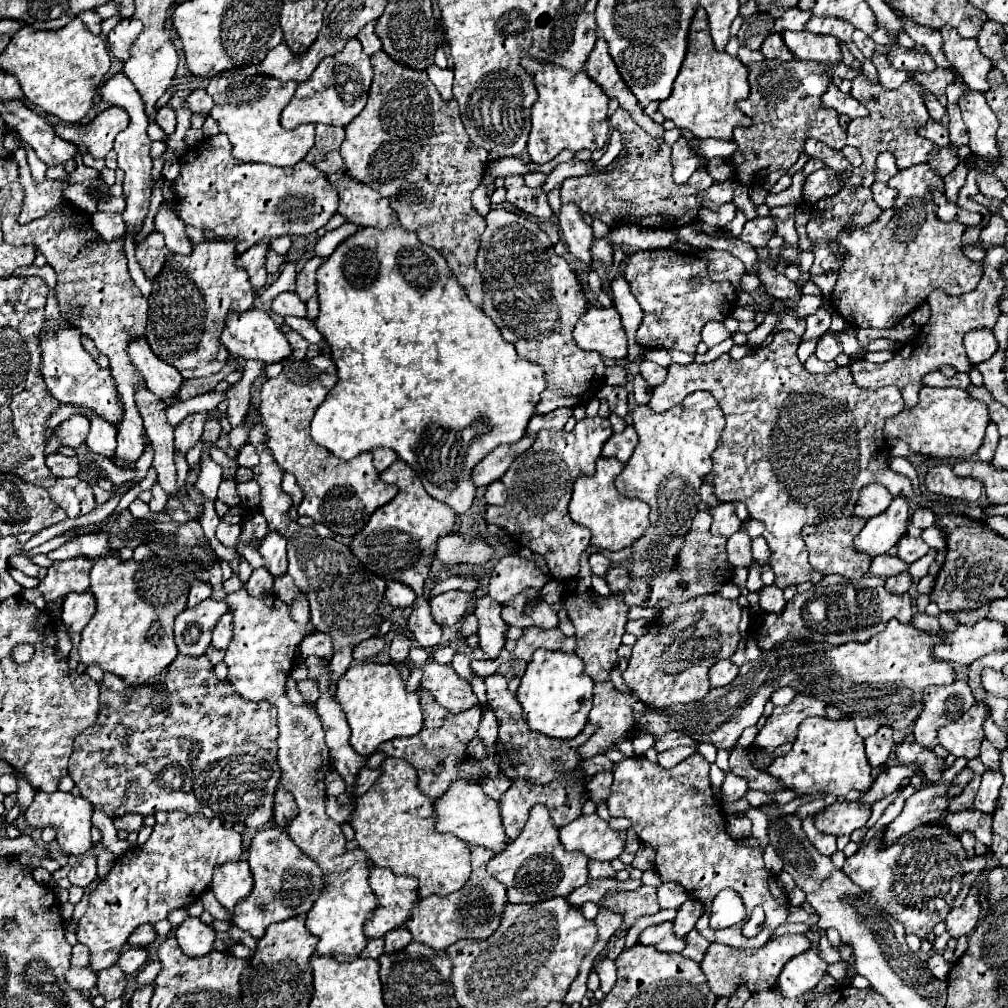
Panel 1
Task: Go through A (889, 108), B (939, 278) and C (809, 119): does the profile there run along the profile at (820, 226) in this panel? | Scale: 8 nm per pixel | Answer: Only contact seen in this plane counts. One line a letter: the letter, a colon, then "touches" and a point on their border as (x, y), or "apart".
A: touches (855, 186)
B: touches (858, 226)
C: apart

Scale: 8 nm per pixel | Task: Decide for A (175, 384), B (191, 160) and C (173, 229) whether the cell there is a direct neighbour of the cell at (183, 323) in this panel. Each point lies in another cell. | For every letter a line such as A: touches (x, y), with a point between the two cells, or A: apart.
A: touches (161, 359)
B: touches (229, 238)
C: touches (183, 254)

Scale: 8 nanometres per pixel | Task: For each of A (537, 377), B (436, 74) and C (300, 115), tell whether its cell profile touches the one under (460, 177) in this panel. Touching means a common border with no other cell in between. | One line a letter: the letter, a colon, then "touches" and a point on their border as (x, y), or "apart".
A: touches (445, 261)
B: touches (436, 87)
C: touches (368, 92)

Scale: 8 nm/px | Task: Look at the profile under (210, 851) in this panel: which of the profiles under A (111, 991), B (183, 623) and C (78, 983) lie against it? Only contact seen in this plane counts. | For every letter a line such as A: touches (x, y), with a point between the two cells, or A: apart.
A: touches (105, 968)
B: apart
C: touches (92, 969)

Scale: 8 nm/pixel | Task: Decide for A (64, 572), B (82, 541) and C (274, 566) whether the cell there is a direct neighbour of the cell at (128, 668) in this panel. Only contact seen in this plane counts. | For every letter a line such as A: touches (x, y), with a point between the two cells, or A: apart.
A: touches (90, 575)
B: touches (102, 557)
C: apart

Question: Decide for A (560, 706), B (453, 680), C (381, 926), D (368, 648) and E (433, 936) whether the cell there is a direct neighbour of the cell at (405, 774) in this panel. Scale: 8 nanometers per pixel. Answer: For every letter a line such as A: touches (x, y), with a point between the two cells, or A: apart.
A: apart
B: apart
C: touches (401, 874)
D: apart
E: touches (458, 889)

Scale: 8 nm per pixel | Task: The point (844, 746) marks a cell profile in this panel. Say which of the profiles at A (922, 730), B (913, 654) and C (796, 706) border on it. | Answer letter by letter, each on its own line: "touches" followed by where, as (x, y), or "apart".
A: apart
B: touches (855, 726)
C: touches (804, 721)

